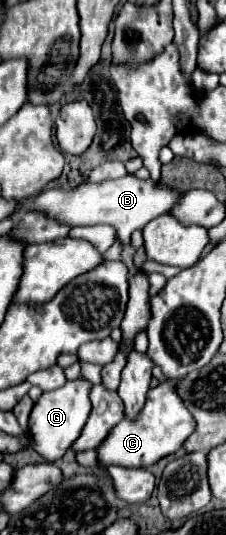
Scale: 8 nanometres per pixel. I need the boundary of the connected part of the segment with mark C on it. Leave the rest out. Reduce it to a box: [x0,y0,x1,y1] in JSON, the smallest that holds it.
[97,382,195,468]

